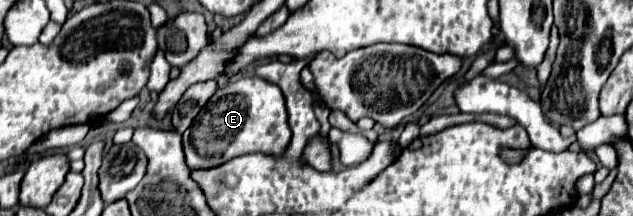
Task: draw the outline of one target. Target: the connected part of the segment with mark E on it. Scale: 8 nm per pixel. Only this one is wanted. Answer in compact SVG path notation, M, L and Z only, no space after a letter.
M251 76L219 88L195 122L183 132L183 150L189 168L213 168L241 154L279 154L291 138L281 88Z

